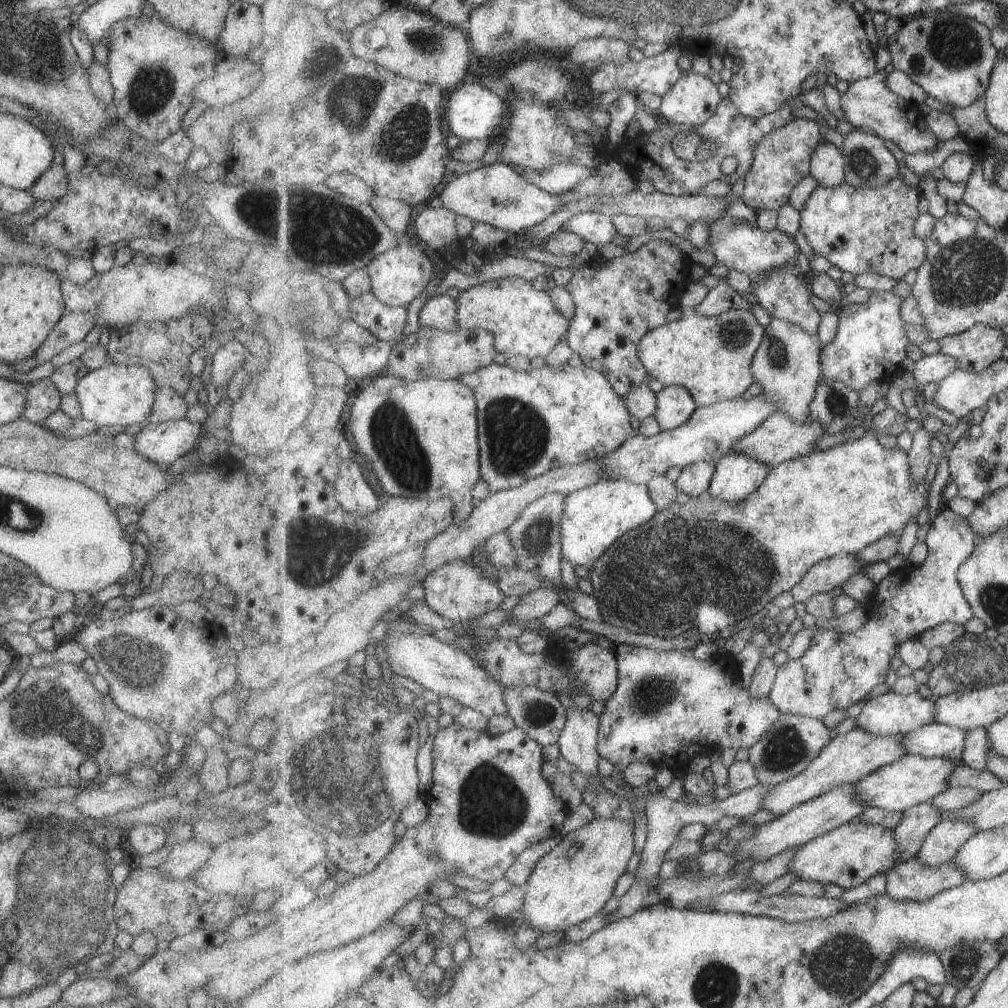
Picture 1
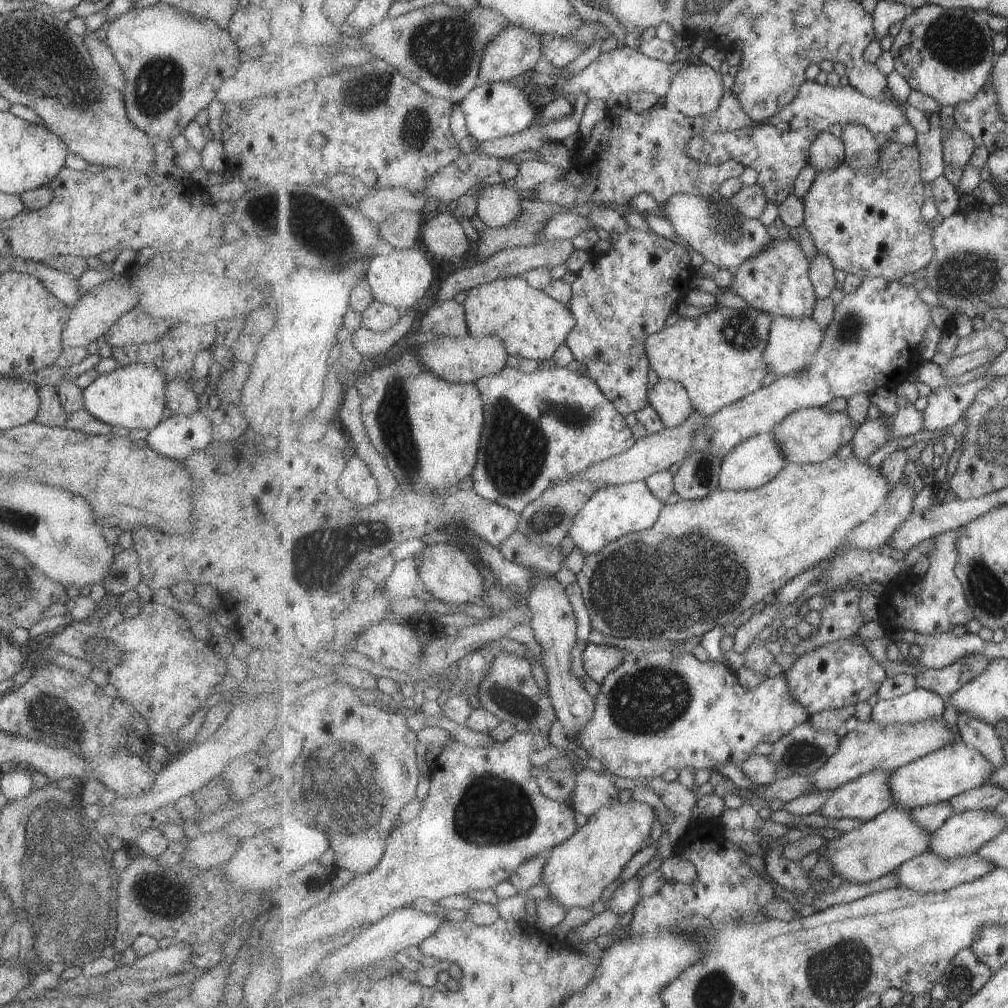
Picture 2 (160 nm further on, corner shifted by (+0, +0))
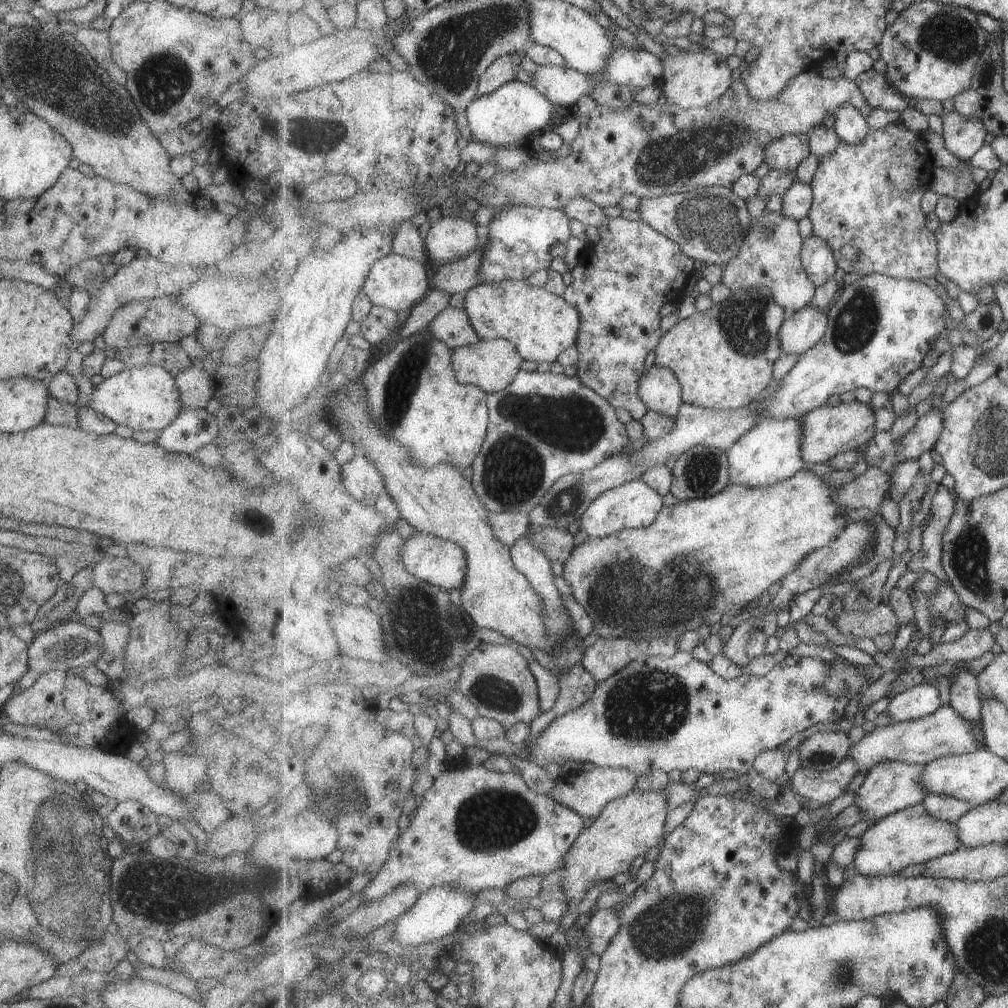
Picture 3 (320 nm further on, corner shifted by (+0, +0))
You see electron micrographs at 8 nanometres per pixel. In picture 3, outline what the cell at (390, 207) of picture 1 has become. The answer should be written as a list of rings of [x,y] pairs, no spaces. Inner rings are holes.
[[[406,219],[397,224],[395,228],[396,237],[392,252],[422,262],[425,258],[426,239],[421,238],[418,226]]]

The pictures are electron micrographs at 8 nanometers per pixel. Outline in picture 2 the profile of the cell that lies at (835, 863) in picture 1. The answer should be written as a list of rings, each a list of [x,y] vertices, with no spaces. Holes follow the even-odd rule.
[[[893,806],[877,818],[862,822],[860,827],[827,842],[823,856],[832,862],[836,874],[843,876],[849,883],[877,880],[895,871],[904,862],[931,852],[933,832],[924,829],[912,812]]]

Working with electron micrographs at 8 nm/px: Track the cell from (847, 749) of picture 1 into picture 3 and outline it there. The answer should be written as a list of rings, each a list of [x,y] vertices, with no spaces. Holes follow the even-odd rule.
[[[945,703],[937,712],[914,721],[903,721],[877,727],[867,733],[858,743],[852,744],[848,757],[854,758],[860,771],[871,770],[885,761],[901,761],[927,766],[930,762],[951,755],[976,753],[986,746],[986,732],[973,721],[966,719],[950,703]]]

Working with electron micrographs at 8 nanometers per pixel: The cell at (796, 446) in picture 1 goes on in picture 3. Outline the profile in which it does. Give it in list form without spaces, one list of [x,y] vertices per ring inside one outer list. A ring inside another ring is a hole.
[[[859,400],[850,403],[841,402],[837,406],[823,405],[804,415],[800,421],[804,428],[803,458],[807,464],[828,462],[847,451],[858,449],[862,451],[877,434],[874,409],[869,403],[862,403]]]

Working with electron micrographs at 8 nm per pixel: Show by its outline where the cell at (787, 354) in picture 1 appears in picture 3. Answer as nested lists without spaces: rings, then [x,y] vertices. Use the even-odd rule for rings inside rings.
[[[812,302],[789,314],[781,328],[784,354],[805,354],[827,332],[829,314]]]

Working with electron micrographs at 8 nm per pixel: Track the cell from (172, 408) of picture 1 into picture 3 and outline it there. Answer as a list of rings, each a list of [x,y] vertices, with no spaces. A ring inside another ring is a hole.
[[[189,365],[174,376],[183,408],[204,409],[212,397],[212,379],[201,367]]]

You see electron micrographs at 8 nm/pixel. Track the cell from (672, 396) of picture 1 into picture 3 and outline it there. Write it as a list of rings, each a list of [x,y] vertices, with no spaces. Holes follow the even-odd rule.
[[[656,364],[641,377],[638,395],[646,402],[646,405],[651,411],[667,416],[675,417],[679,412],[679,406],[684,403],[682,384],[678,376],[667,367],[660,367]]]

